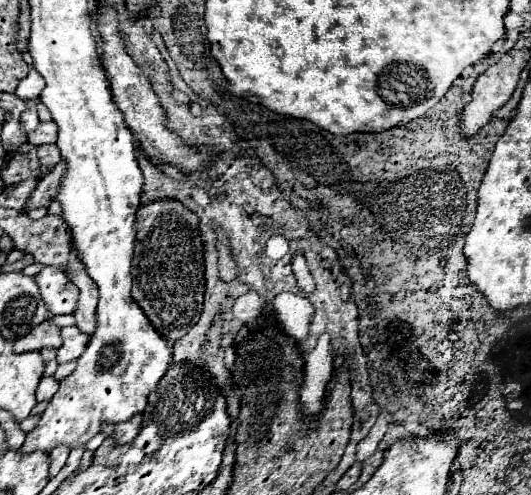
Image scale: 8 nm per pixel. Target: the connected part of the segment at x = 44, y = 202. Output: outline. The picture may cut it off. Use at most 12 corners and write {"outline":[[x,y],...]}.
{"outline":[[57,165],[33,193],[31,205],[61,213],[57,203],[65,167]]}

